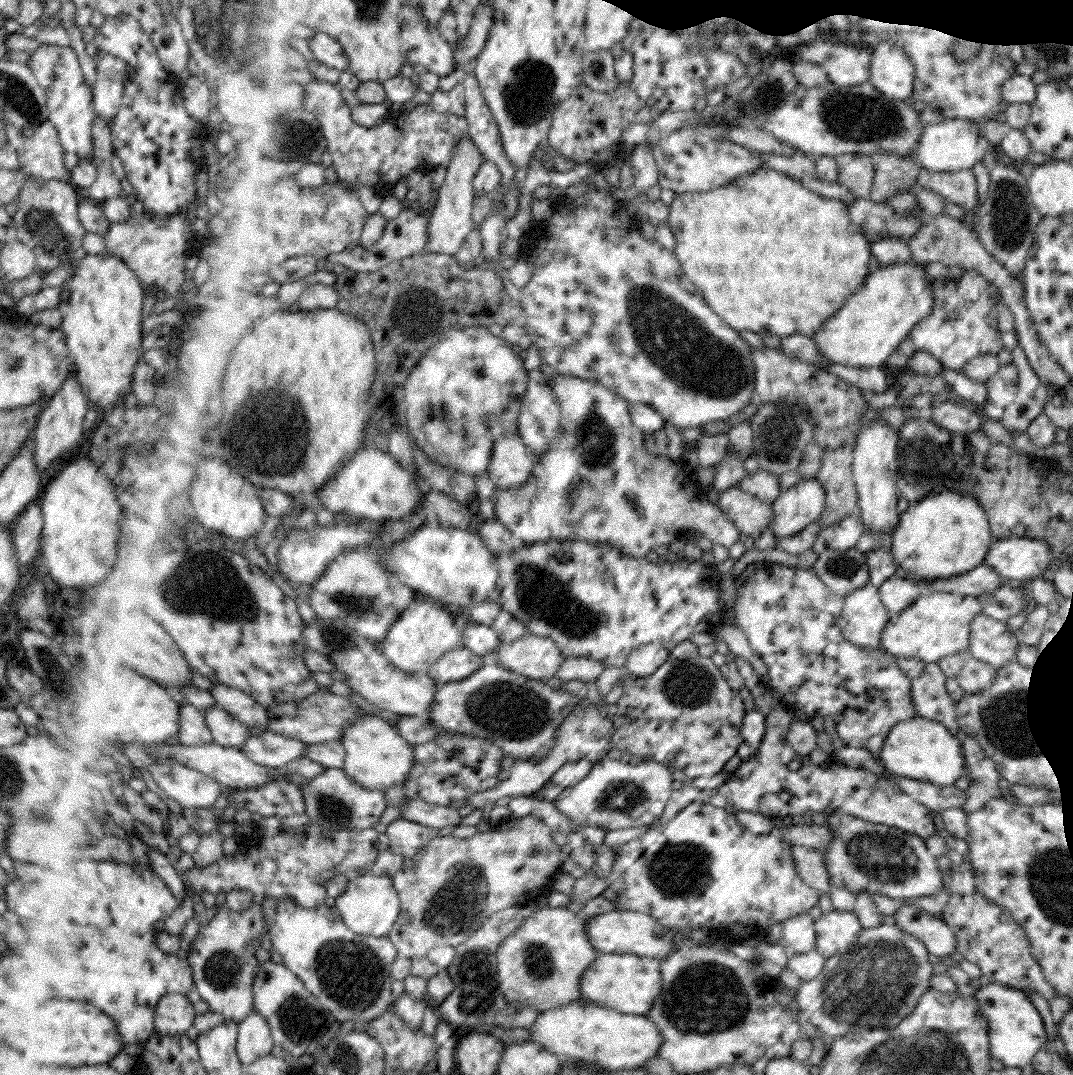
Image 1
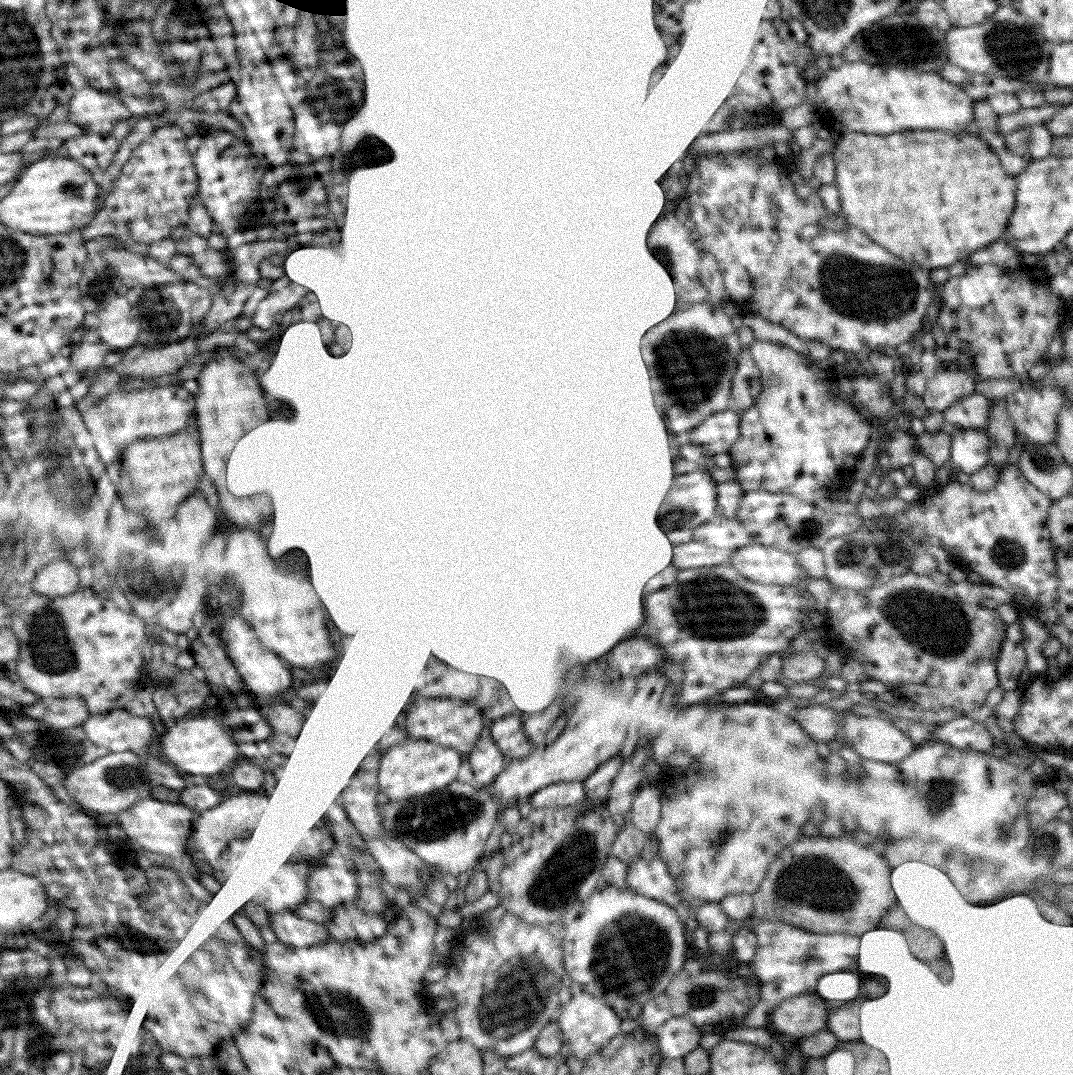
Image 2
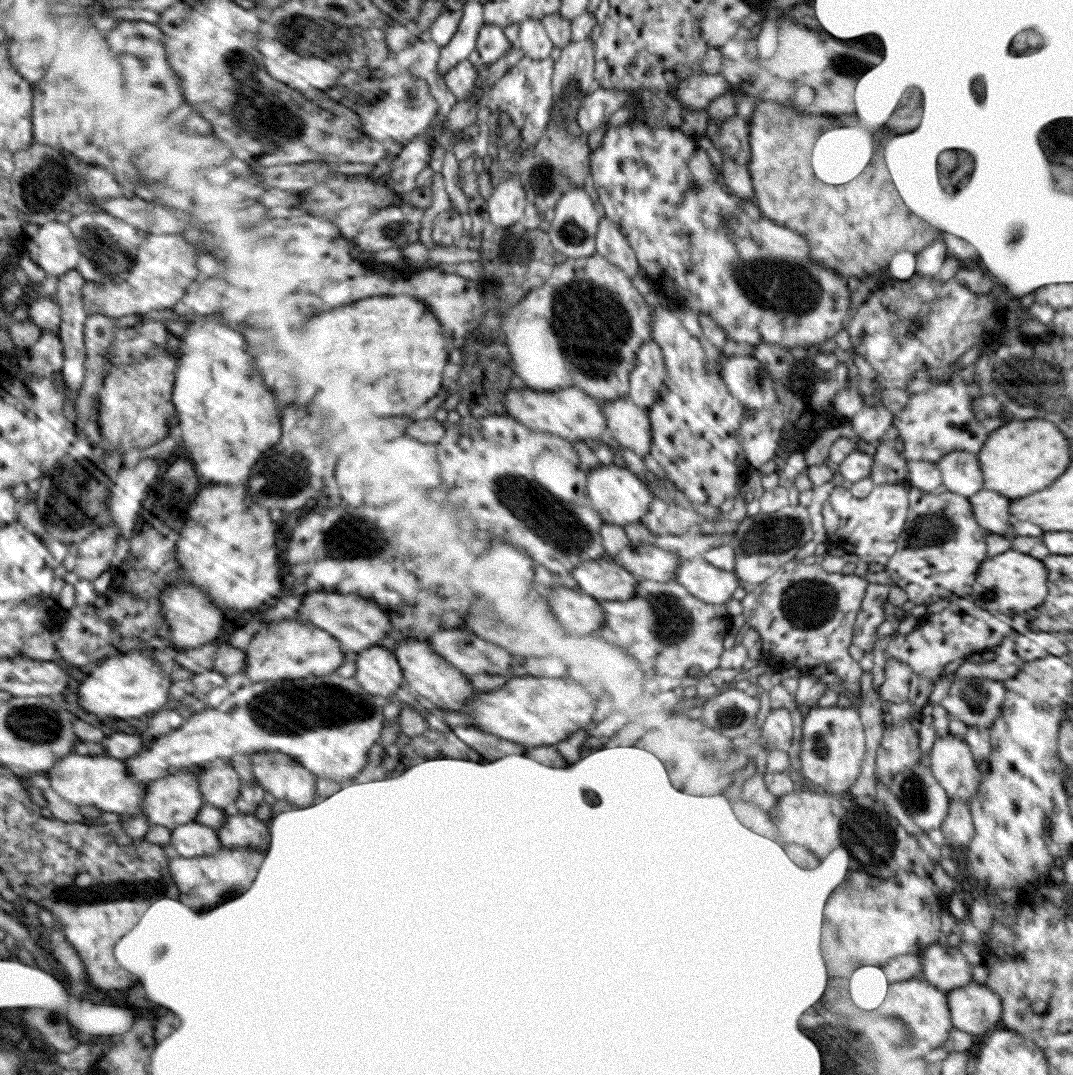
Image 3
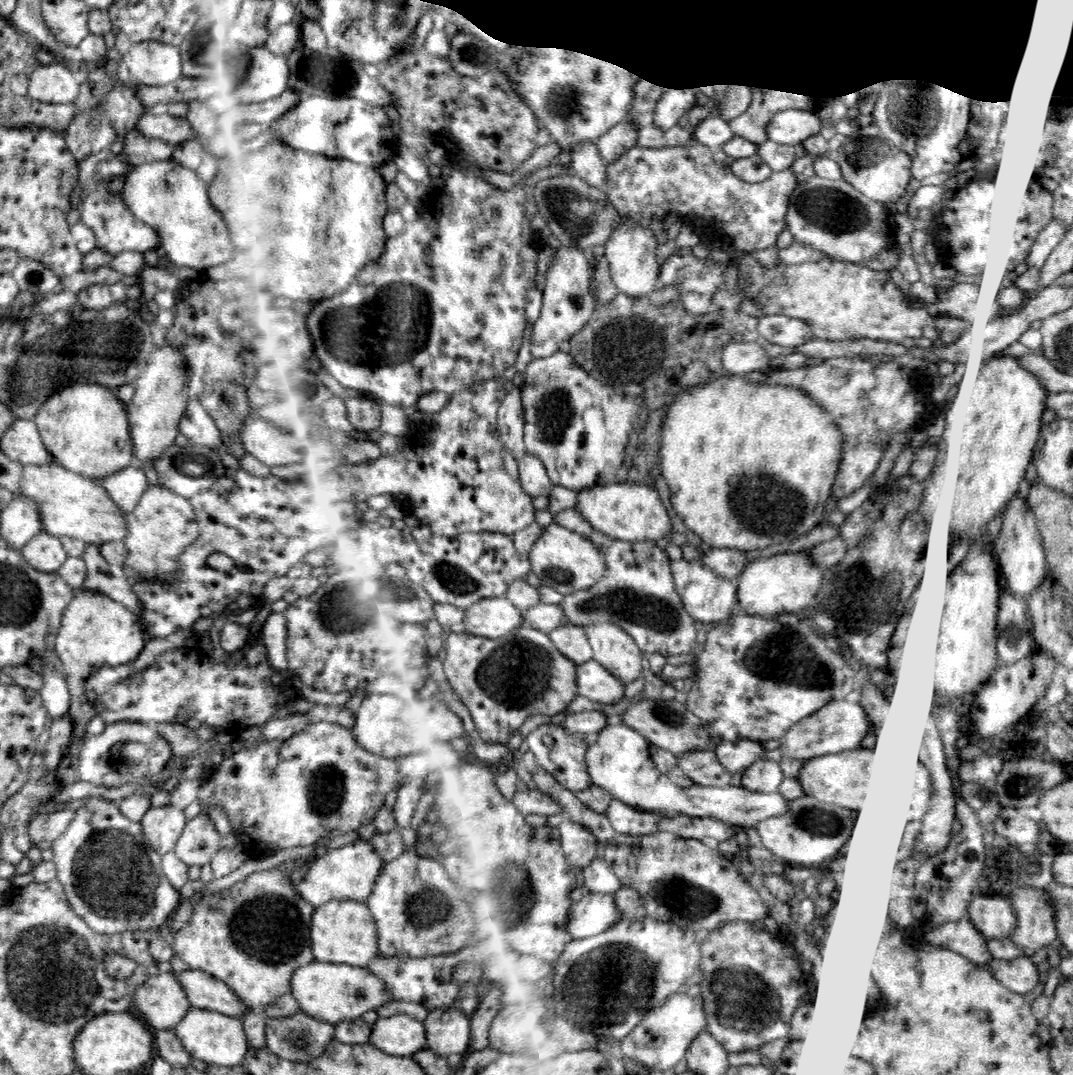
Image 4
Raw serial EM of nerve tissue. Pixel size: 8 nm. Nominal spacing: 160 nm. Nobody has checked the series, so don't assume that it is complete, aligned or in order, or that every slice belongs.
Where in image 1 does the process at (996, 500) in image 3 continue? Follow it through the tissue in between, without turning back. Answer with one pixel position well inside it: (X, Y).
(898, 594)

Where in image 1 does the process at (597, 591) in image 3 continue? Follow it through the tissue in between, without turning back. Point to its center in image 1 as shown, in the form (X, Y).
(457, 664)

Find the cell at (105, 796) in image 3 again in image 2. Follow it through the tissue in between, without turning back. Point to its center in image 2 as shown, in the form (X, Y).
(157, 826)

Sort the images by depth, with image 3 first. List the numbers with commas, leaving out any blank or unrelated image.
3, 2, 4, 1

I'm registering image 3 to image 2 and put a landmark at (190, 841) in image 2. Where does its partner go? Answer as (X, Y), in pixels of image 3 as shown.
(98, 784)

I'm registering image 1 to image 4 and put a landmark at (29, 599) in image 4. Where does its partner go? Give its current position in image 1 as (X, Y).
(998, 728)

